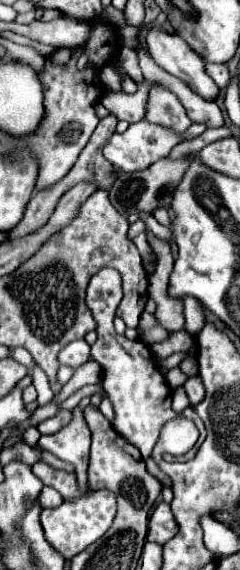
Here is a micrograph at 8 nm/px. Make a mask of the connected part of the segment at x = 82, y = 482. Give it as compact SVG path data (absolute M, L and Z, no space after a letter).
M73 408L73 420L69 426L65 426L57 434L41 436L39 446L47 452L55 454L57 458L71 462L75 466L75 474L79 480L79 486L87 490L87 464L89 464L89 444L91 444L91 432L87 428L85 416L81 408Z

